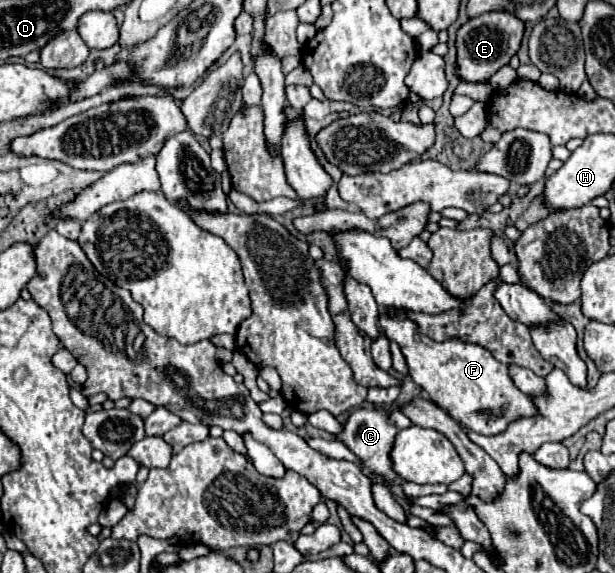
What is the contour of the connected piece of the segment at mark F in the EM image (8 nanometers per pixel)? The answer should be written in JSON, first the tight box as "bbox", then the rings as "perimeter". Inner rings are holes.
{"bbox":[379,310,537,436],"perimeter":[[[399,310],[395,316],[381,312],[379,326],[389,340],[399,344],[413,382],[427,392],[427,398],[433,404],[443,408],[467,430],[485,436],[495,436],[501,434],[517,418],[537,414],[537,406],[533,404],[533,400],[521,390],[517,390],[517,386],[513,384],[509,368],[497,362],[493,354],[489,354],[489,350],[485,350],[483,346],[469,344],[459,338],[435,342],[423,336],[417,330],[417,324],[405,318],[403,310]]]}

